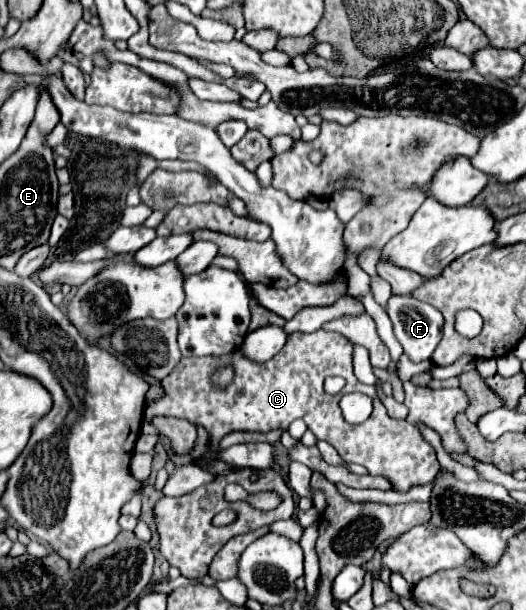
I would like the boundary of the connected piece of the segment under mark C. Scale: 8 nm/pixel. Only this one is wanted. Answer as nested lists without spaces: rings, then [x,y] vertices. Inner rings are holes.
[[[317,330],[317,332],[311,332],[311,334],[305,334],[305,332],[293,332],[287,336],[287,344],[283,346],[283,350],[279,354],[275,354],[271,360],[263,362],[263,364],[255,364],[251,360],[247,360],[239,350],[235,354],[227,354],[227,356],[205,356],[205,358],[181,358],[179,364],[173,368],[173,372],[163,378],[163,386],[167,390],[167,396],[161,398],[159,402],[155,402],[153,406],[149,406],[145,410],[145,420],[151,420],[153,416],[177,416],[177,418],[189,418],[191,424],[195,426],[203,426],[209,434],[211,434],[211,458],[215,458],[215,452],[219,450],[217,442],[229,434],[229,432],[235,432],[235,430],[255,430],[255,432],[269,432],[273,428],[287,428],[295,418],[301,418],[305,420],[307,428],[317,436],[317,440],[325,440],[329,442],[337,452],[339,456],[343,458],[343,462],[355,462],[355,464],[361,464],[369,470],[369,474],[375,474],[375,476],[385,476],[393,482],[395,490],[407,490],[415,484],[427,484],[429,480],[435,478],[435,474],[439,472],[439,462],[437,462],[437,456],[435,456],[435,448],[423,440],[423,436],[419,434],[419,428],[417,426],[411,426],[407,420],[393,420],[389,414],[387,414],[387,408],[383,406],[383,402],[377,398],[377,392],[375,392],[375,386],[367,386],[367,384],[361,384],[355,374],[353,374],[353,344],[337,334],[337,332],[327,332],[327,330]],[[225,364],[233,364],[235,366],[235,378],[233,382],[225,388],[225,390],[217,390],[213,388],[209,376],[225,366]],[[327,376],[341,376],[347,380],[345,388],[331,396],[325,392],[323,388],[323,382]],[[347,392],[363,392],[367,396],[371,396],[373,400],[373,414],[363,422],[363,424],[347,424],[343,420],[343,414],[341,414],[341,408],[339,408],[339,400],[343,394]]]

